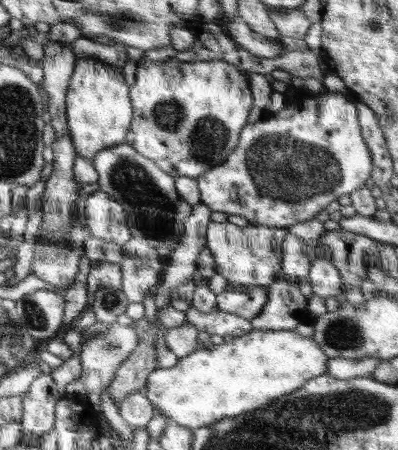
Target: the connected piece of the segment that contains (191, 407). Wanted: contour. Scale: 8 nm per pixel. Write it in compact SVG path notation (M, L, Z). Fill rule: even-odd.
M252 330L235 337L233 341L219 345L206 345L192 353L178 358L172 367L156 368L147 377L143 391L156 404L156 412L166 414L170 422L196 431L200 427L215 424L224 418L235 418L300 389L309 379L327 373L329 357L312 339L295 330Z

